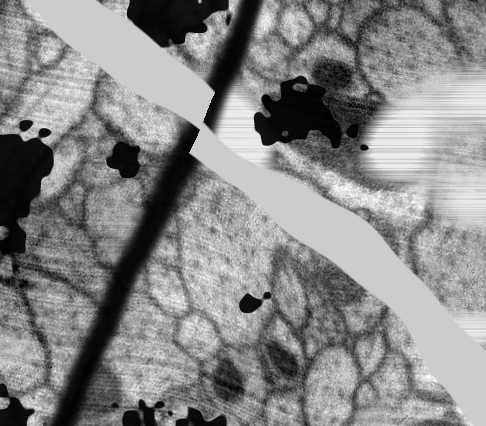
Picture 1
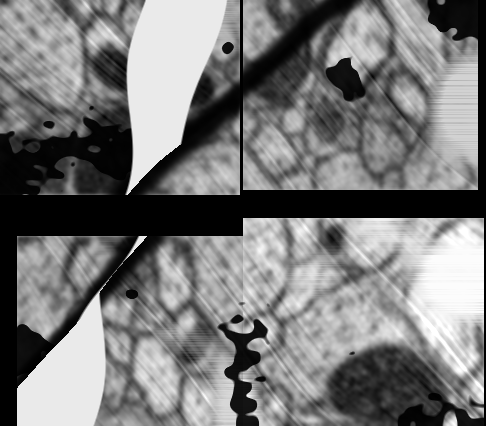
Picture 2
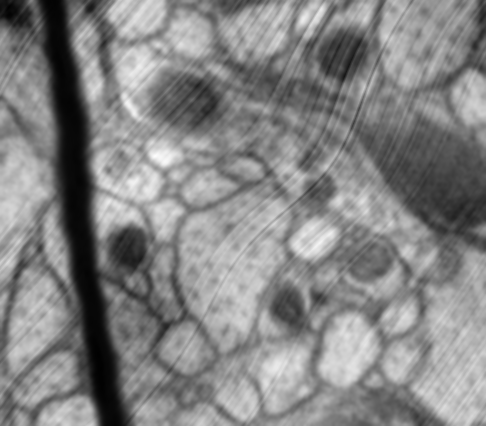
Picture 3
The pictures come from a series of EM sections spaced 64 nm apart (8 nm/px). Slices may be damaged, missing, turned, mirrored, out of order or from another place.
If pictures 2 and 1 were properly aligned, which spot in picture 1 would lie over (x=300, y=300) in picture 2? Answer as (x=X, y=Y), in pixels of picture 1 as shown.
(x=162, y=294)

